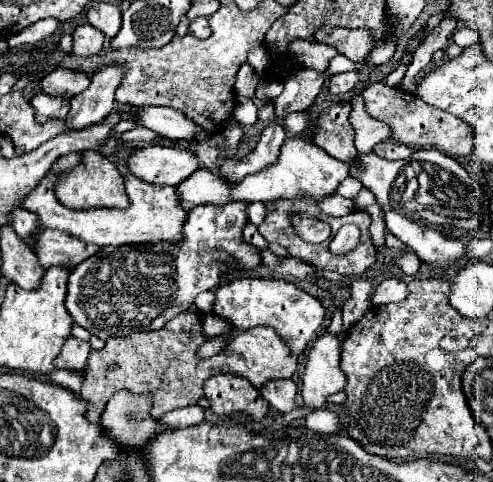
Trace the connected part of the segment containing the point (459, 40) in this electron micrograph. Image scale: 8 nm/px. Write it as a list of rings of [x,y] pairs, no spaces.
[[[461,27],[461,29],[457,29],[457,31],[453,33],[453,41],[455,41],[459,47],[467,49],[467,47],[471,47],[471,45],[477,43],[477,33],[475,33],[473,29]]]

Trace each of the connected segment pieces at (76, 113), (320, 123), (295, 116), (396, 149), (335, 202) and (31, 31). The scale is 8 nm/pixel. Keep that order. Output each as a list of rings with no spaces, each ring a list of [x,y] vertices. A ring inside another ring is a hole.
[[[103,67],[91,77],[91,85],[71,99],[71,111],[67,115],[65,131],[85,129],[87,125],[97,125],[115,109],[115,89],[123,73],[119,67]]]
[[[329,105],[321,111],[317,119],[317,127],[311,129],[313,143],[325,149],[339,161],[353,161],[357,157],[354,145],[354,129],[349,121],[345,121],[351,113],[351,105]]]
[[[291,113],[285,117],[285,129],[289,137],[299,137],[309,129],[309,117],[307,113]]]
[[[383,141],[383,143],[377,143],[377,145],[373,147],[373,153],[379,155],[379,157],[383,157],[383,159],[391,159],[391,161],[395,161],[395,159],[407,159],[407,157],[411,157],[413,151],[411,151],[407,145],[401,145],[401,143],[387,143],[387,141]]]
[[[331,193],[329,197],[323,197],[323,199],[319,201],[319,207],[321,207],[327,215],[341,217],[341,215],[353,211],[353,201],[341,197],[339,193]]]
[[[49,17],[49,19],[37,21],[37,23],[33,23],[33,25],[25,27],[25,29],[19,31],[17,35],[11,35],[11,37],[7,39],[7,45],[9,45],[9,49],[21,47],[21,45],[33,45],[33,43],[39,43],[39,41],[49,39],[57,29],[59,29],[59,21]]]

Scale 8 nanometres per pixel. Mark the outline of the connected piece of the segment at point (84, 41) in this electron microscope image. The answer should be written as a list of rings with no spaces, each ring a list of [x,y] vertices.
[[[81,25],[73,31],[73,53],[95,55],[103,49],[103,33],[91,25]]]

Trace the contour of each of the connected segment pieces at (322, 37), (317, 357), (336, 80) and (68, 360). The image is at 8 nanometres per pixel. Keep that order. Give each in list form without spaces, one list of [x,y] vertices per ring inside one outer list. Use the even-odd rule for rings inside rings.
[[[323,25],[315,31],[315,39],[335,47],[341,55],[349,57],[356,63],[365,61],[375,47],[369,29],[343,29],[343,27]]]
[[[325,333],[319,337],[311,351],[309,361],[303,375],[303,407],[293,409],[295,419],[305,417],[305,413],[311,413],[325,405],[327,395],[343,391],[345,387],[345,375],[339,369],[339,357],[341,357],[341,343],[345,339],[343,335],[329,335]]]
[[[353,73],[333,75],[333,79],[331,79],[331,83],[329,83],[329,91],[331,91],[333,95],[343,95],[343,93],[351,91],[351,89],[357,85],[357,81],[353,81],[353,79],[355,79]]]
[[[67,337],[59,357],[53,361],[53,365],[57,369],[71,369],[71,371],[81,371],[87,367],[87,359],[89,359],[89,343],[81,341],[77,337]]]

